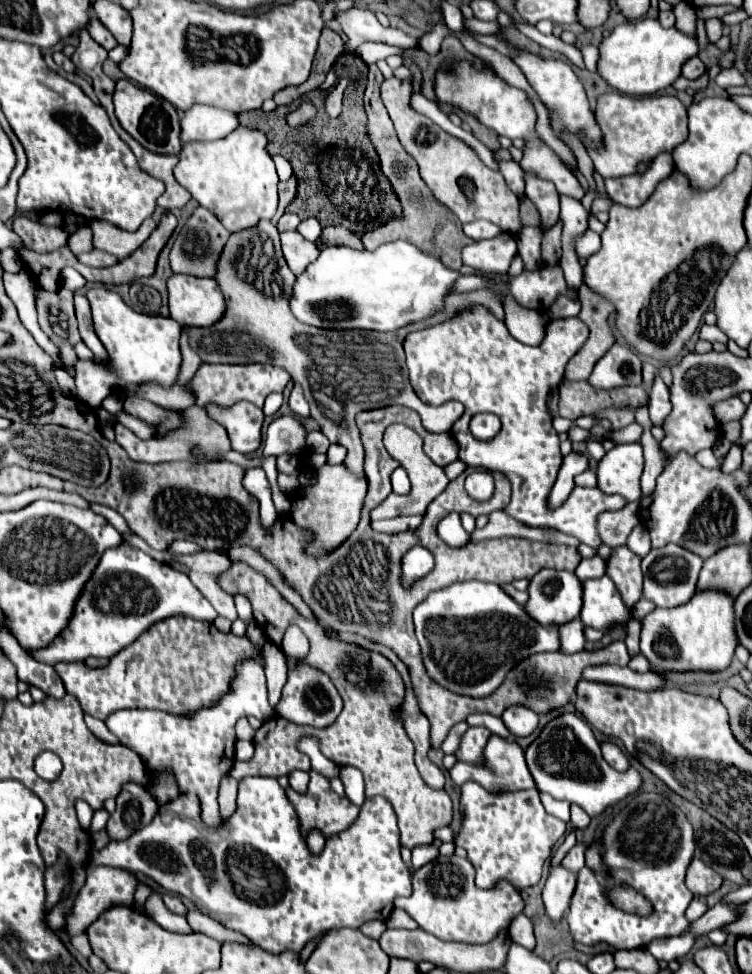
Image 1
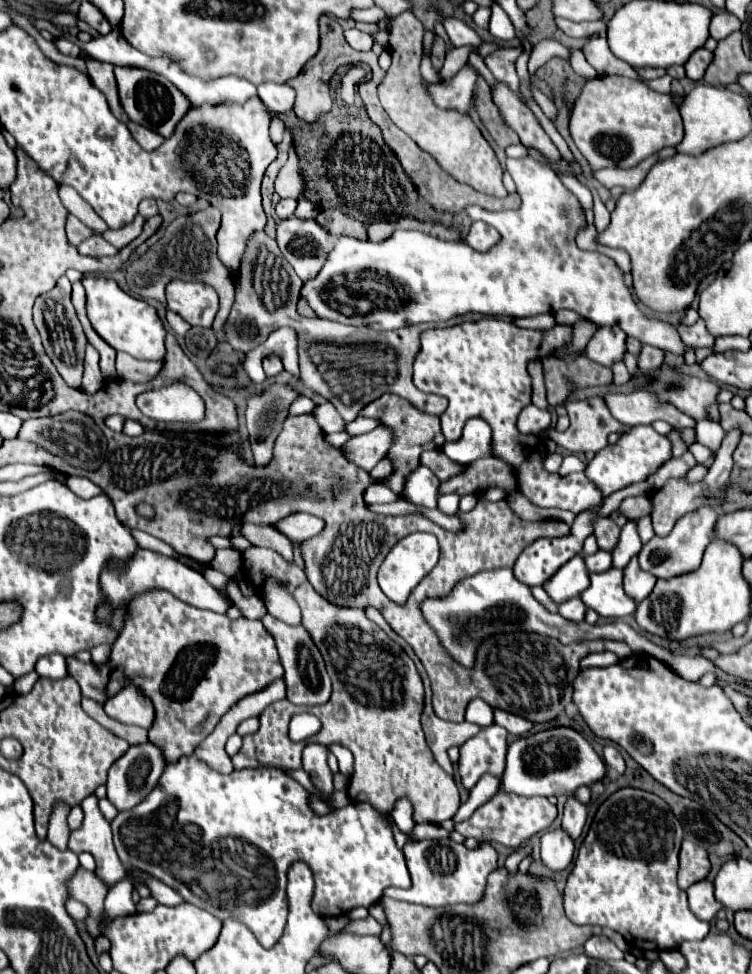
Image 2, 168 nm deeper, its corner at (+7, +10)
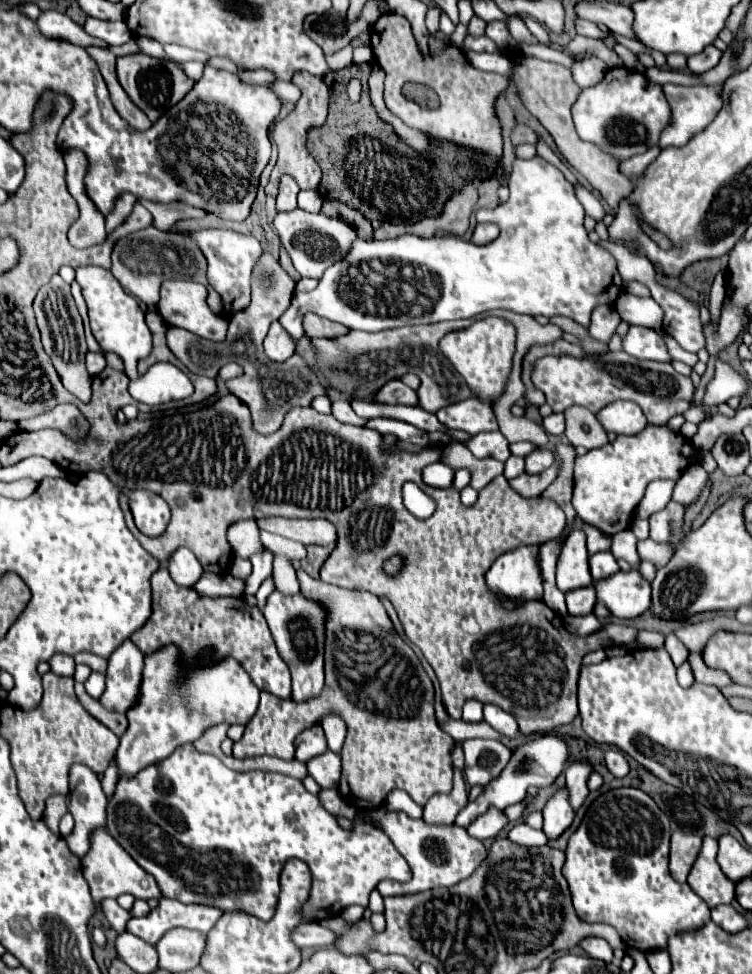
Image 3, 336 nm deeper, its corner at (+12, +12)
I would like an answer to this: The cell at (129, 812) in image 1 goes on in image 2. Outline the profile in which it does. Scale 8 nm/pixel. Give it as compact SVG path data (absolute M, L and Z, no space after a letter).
M143 742L143 744L131 746L109 770L107 798L117 806L117 810L131 810L155 788L159 776L163 774L165 764L167 762L163 758L163 750L159 750L159 746L155 746L153 742Z

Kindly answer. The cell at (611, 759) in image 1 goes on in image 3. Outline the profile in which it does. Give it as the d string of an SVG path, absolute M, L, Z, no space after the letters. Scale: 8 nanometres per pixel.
M608 750L608 752L604 754L604 760L606 760L608 770L610 770L616 778L624 778L624 776L628 774L628 770L630 770L624 754L620 754L620 752L616 752L616 750Z

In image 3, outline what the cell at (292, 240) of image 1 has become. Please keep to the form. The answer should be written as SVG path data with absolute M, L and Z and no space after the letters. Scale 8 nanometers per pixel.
M296 208L292 212L278 212L278 216L274 218L274 226L278 230L280 244L288 252L296 272L300 276L316 278L316 280L322 276L322 272L330 264L338 262L348 252L352 240L356 238L356 232L344 220L328 218L324 214L302 212L300 208Z

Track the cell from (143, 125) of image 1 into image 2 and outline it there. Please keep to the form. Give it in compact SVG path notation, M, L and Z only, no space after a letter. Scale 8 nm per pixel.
M117 66L115 68L117 84L119 84L119 98L121 106L129 114L129 118L149 130L155 130L163 138L169 138L177 126L177 122L187 114L191 102L185 94L173 86L165 76L145 70L145 68L131 68L131 66Z

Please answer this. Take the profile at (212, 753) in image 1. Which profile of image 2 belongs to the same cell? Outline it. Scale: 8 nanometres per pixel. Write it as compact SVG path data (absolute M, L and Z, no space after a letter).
M127 684L119 694L111 696L105 702L105 712L109 718L119 720L123 724L135 724L141 728L151 728L153 724L153 702L139 690L139 686Z

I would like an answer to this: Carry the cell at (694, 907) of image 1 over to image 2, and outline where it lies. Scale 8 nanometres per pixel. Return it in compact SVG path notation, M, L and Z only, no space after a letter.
M709 878L705 880L699 880L695 884L691 884L687 888L687 894L689 894L689 906L693 910L693 914L701 920L715 920L717 918L717 912L723 908L721 902L717 902L715 894L713 894L715 886Z

